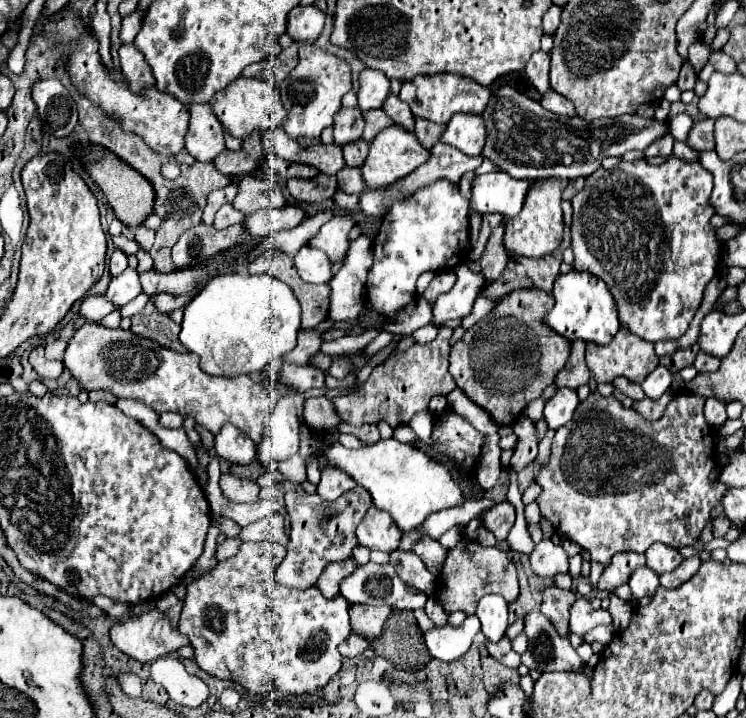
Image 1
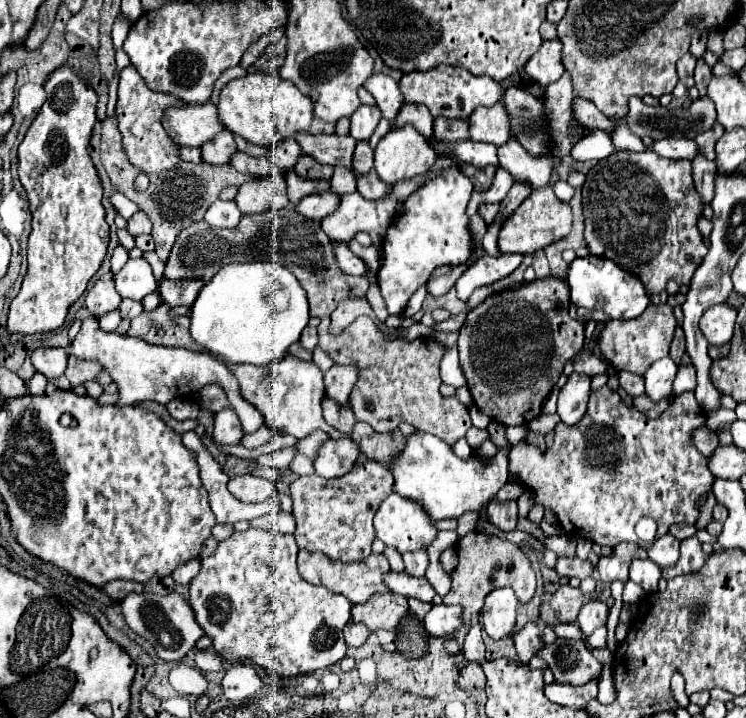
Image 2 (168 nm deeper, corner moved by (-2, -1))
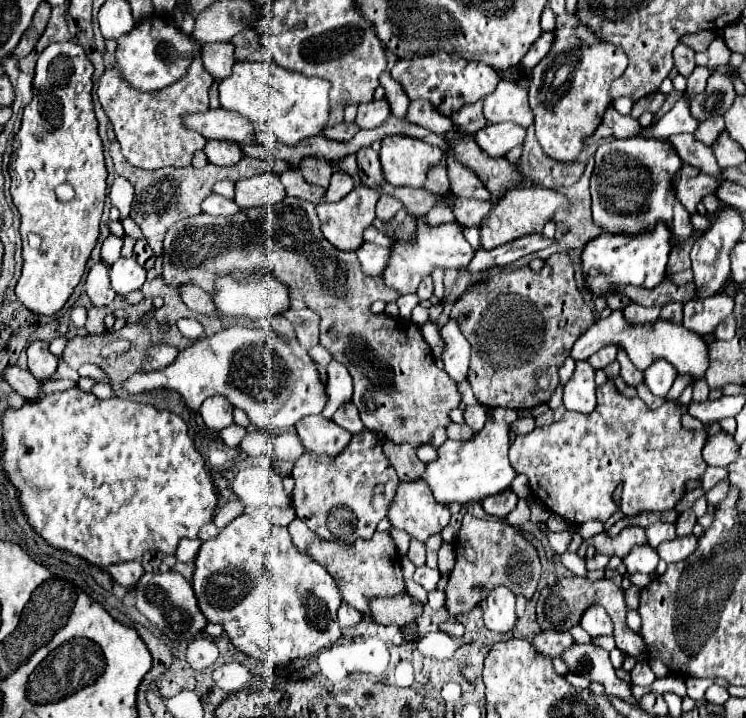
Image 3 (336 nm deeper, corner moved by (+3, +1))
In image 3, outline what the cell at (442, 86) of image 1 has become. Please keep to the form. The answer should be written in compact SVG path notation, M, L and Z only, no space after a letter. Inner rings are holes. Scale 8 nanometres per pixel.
M445 51L427 55L427 57L407 59L407 61L401 59L391 69L391 77L403 85L403 89L411 101L425 99L433 107L441 109L441 113L445 113L445 115L451 115L453 111L461 109L463 105L469 105L469 103L475 103L475 101L487 97L489 93L493 93L493 89L499 83L497 71L493 71L489 65L465 61L459 55L451 55Z

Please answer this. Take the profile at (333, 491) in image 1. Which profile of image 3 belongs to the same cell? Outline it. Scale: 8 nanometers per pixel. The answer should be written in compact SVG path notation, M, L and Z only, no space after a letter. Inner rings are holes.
M313 415L309 417L309 421L299 421L295 429L305 451L317 453L317 455L335 457L351 441L349 431L337 427L333 421L323 419L321 415Z

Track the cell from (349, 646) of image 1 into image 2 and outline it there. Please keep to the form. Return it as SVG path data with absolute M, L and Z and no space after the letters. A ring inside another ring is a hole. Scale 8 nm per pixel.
M346 623L346 627L344 627L344 639L346 639L346 643L350 645L350 647L360 647L366 639L368 639L368 635L370 635L370 631L368 631L368 627L366 625L362 625L362 623Z

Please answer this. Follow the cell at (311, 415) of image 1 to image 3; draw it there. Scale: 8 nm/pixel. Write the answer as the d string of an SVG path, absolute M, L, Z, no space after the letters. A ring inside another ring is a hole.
M345 403L343 407L339 407L335 411L335 415L331 417L331 421L343 429L347 429L349 433L361 433L361 429L365 429L365 425L359 419L357 407L353 403Z

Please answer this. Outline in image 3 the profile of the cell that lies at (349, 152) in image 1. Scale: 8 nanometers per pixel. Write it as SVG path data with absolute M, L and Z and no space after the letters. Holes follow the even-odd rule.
M359 149L357 151L357 163L359 163L359 181L371 189L377 189L377 185L383 179L383 171L381 171L381 163L379 163L379 155L371 149Z

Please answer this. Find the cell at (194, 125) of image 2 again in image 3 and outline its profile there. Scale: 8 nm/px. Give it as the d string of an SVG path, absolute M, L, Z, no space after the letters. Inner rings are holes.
M209 109L205 113L189 113L183 117L183 125L197 133L203 133L205 139L225 139L239 145L253 143L253 125L245 121L239 113L225 109Z

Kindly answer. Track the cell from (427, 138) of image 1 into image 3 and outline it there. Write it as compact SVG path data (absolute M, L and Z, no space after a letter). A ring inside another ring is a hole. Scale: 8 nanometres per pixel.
M477 101L473 105L465 105L465 109L459 109L457 113L451 115L453 125L457 125L457 129L461 129L465 135L473 135L477 133L477 129L483 129L487 123L483 119L483 101Z

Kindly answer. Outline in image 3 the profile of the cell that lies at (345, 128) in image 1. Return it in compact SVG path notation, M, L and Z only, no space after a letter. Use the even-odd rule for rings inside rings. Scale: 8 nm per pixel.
M381 99L381 101L369 101L369 103L361 103L359 105L355 123L359 125L359 129L375 129L387 117L389 117L389 105L387 105L385 99Z

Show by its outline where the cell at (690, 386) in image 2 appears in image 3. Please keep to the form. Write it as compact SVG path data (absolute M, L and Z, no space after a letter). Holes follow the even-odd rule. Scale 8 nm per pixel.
M613 311L607 319L599 319L597 323L593 323L585 331L585 335L581 335L579 341L575 341L569 355L575 361L583 361L593 353L597 353L597 349L601 349L603 345L611 345L611 343L621 345L627 351L633 365L637 365L637 369L641 371L645 371L655 359L667 359L677 369L677 375L689 375L693 381L705 379L709 359L707 359L707 345L703 337L699 337L697 333L691 333L683 325L675 325L663 319L657 319L655 323L649 323L649 325L629 325L623 319L621 311Z

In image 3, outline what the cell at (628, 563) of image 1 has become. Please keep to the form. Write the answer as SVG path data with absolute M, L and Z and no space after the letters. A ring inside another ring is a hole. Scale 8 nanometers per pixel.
M631 525L631 527L625 527L615 539L609 539L607 533L599 533L591 539L591 545L597 549L597 553L623 559L635 545L647 545L645 529L639 525Z

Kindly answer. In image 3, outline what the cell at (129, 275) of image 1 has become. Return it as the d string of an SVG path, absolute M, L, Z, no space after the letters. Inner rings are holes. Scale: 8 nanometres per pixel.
M121 257L117 263L111 265L109 273L111 273L113 291L123 297L131 291L141 289L141 285L145 283L145 275L147 275L147 271L133 257L131 259Z

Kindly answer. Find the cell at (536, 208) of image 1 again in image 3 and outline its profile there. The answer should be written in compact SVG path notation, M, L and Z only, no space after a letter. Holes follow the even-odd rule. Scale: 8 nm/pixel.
M523 187L523 189L507 191L507 195L501 201L497 201L497 205L489 211L483 225L479 227L481 229L481 243L485 249L493 249L493 247L501 247L509 241L515 241L519 237L541 233L545 223L549 219L553 219L555 213L561 209L565 209L565 211L569 209L569 199L555 189Z

